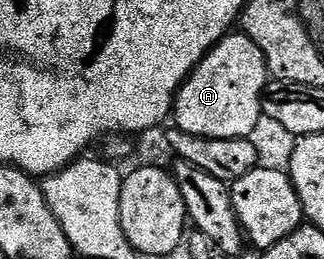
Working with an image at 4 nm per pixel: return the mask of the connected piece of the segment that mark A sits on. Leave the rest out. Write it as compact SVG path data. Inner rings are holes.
M231 32L206 52L201 63L191 70L189 77L177 89L172 104L173 124L188 135L200 135L208 139L250 137L262 117L262 93L267 84L266 60L260 47L256 47L256 43L252 43L245 33Z

